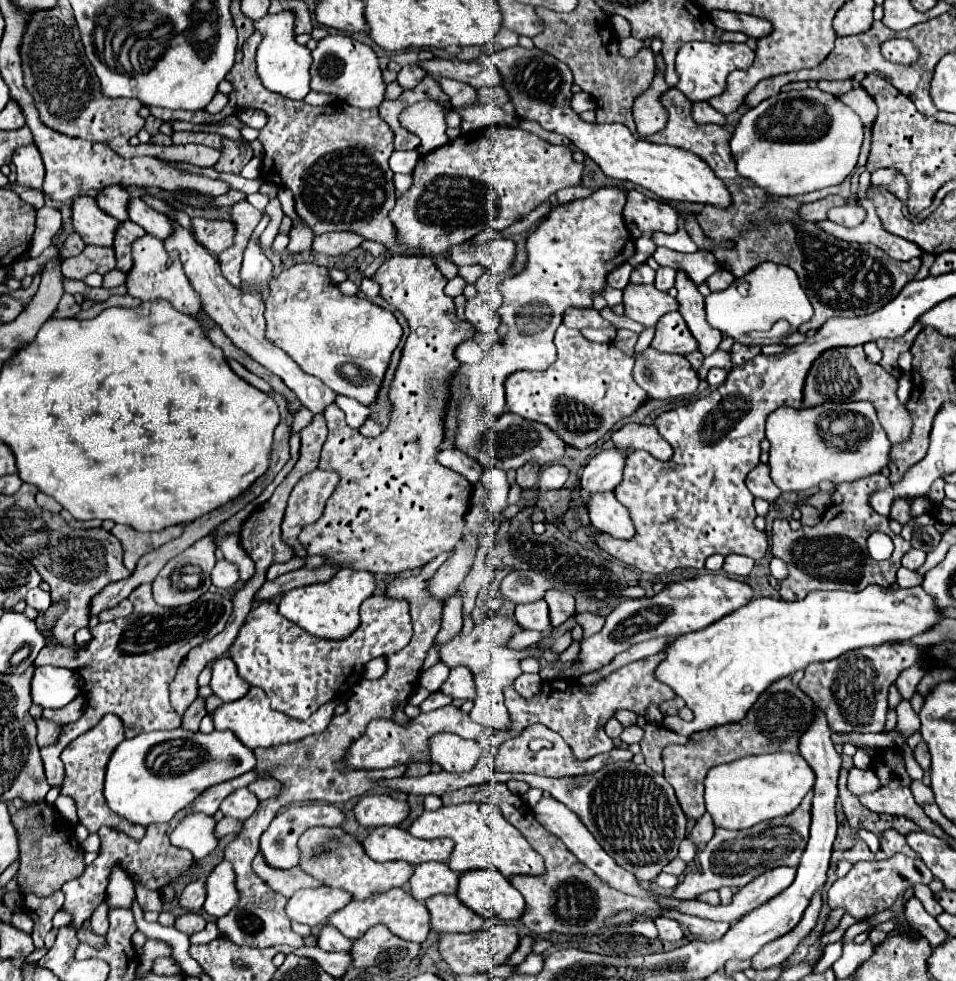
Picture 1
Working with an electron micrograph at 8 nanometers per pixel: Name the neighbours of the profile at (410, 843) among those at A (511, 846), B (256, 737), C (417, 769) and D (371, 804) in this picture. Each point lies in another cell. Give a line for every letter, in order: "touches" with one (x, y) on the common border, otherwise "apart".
A: touches (433, 838)
B: apart
C: apart
D: touches (384, 825)

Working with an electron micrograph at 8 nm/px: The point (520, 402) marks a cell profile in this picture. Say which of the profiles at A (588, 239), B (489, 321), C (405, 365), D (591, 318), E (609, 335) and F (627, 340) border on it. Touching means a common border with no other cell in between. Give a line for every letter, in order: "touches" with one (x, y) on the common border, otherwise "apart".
A: touches (532, 369)
B: apart
C: apart
D: touches (571, 327)
E: touches (593, 341)
F: touches (621, 350)

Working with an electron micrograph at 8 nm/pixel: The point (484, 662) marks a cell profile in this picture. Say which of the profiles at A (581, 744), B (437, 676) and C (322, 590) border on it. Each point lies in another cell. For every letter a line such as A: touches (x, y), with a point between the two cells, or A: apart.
A: touches (507, 711)
B: touches (445, 663)
C: apart

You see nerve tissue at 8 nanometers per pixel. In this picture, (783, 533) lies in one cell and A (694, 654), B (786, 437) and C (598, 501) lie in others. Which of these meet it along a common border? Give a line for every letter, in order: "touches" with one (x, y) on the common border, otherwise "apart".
A: touches (836, 589)
B: touches (858, 479)
C: apart

